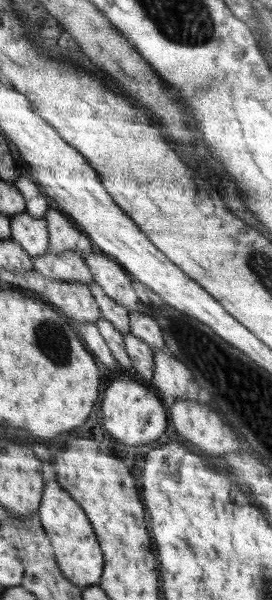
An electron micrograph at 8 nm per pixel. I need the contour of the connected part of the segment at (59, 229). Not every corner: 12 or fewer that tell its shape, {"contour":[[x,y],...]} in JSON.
{"contour":[[49,208],[45,219],[50,254],[92,254],[90,240],[68,216]]}

